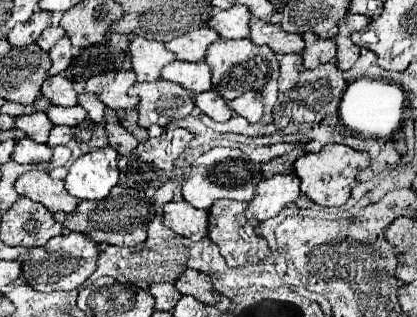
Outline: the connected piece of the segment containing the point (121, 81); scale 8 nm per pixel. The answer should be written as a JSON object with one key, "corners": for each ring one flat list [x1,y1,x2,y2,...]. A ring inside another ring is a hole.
{"corners":[[119,70,119,72,103,72,85,82,85,92,95,94,107,108,123,110,135,108,139,98,131,98,127,90,135,84,133,70]]}

